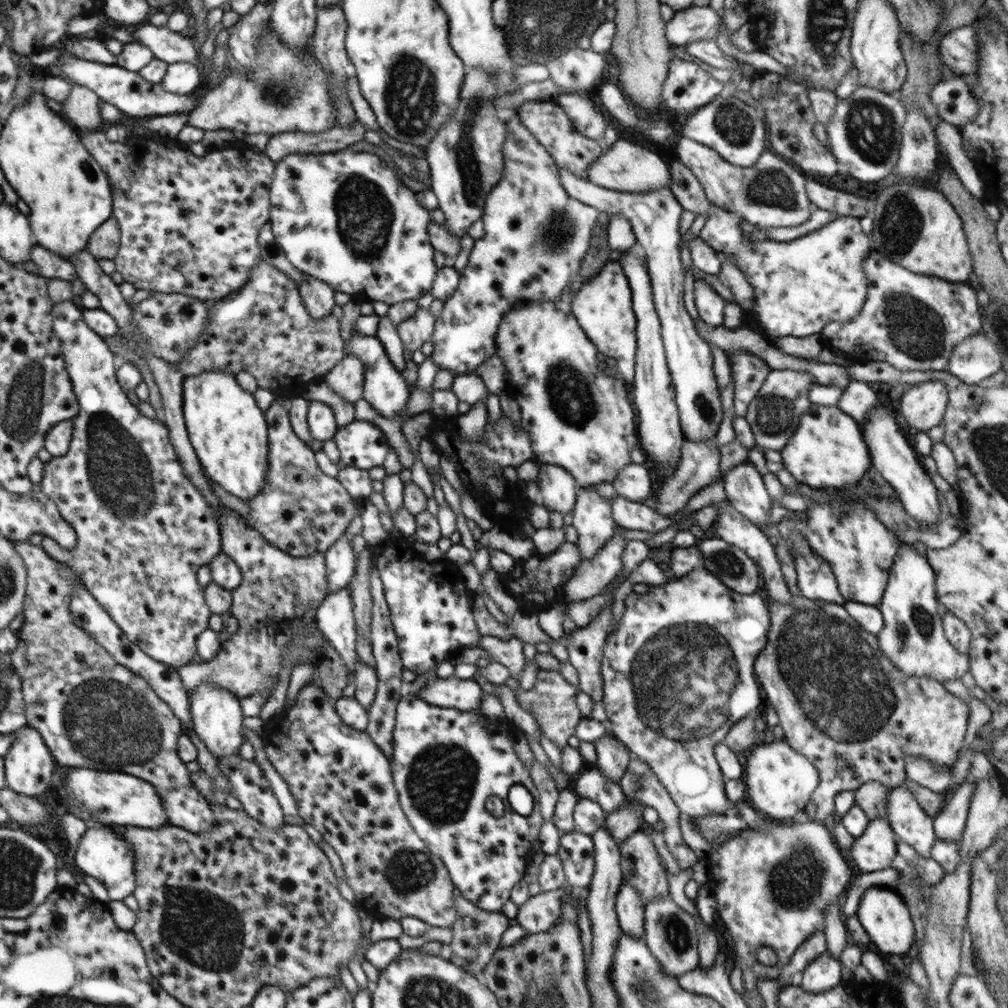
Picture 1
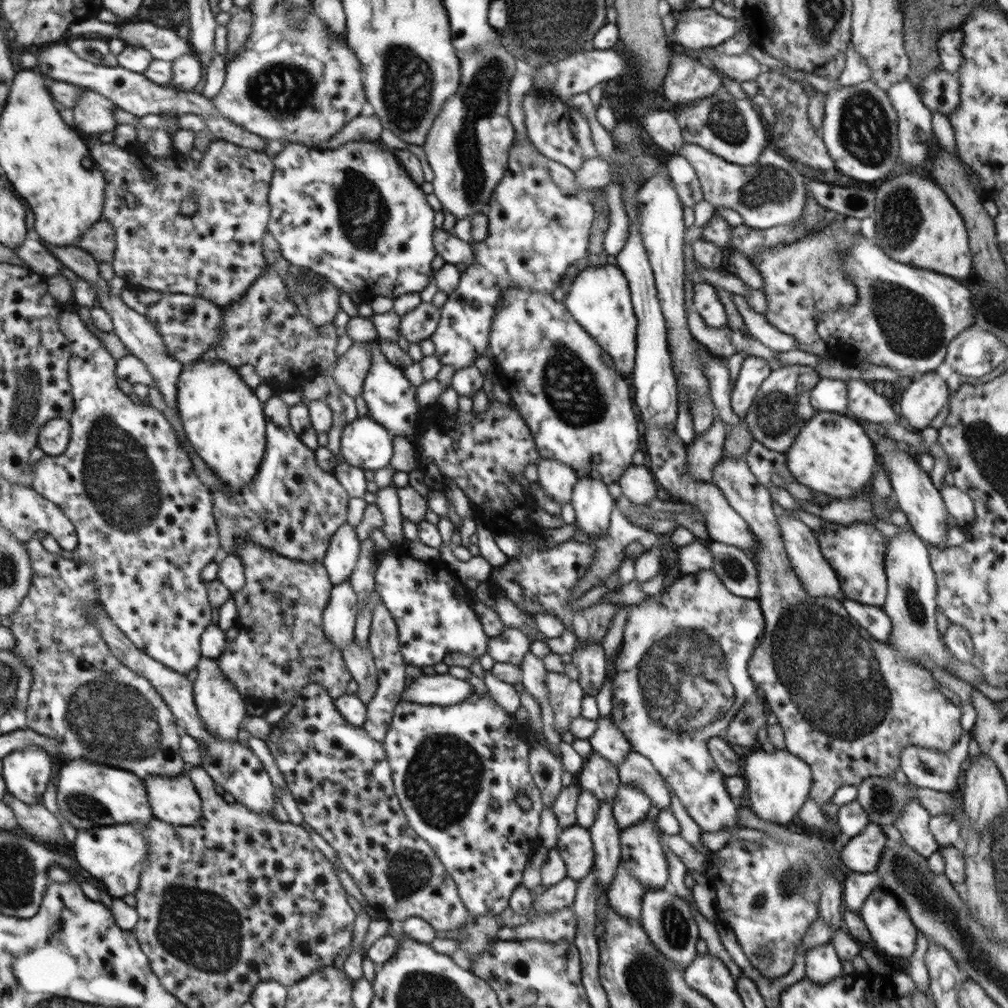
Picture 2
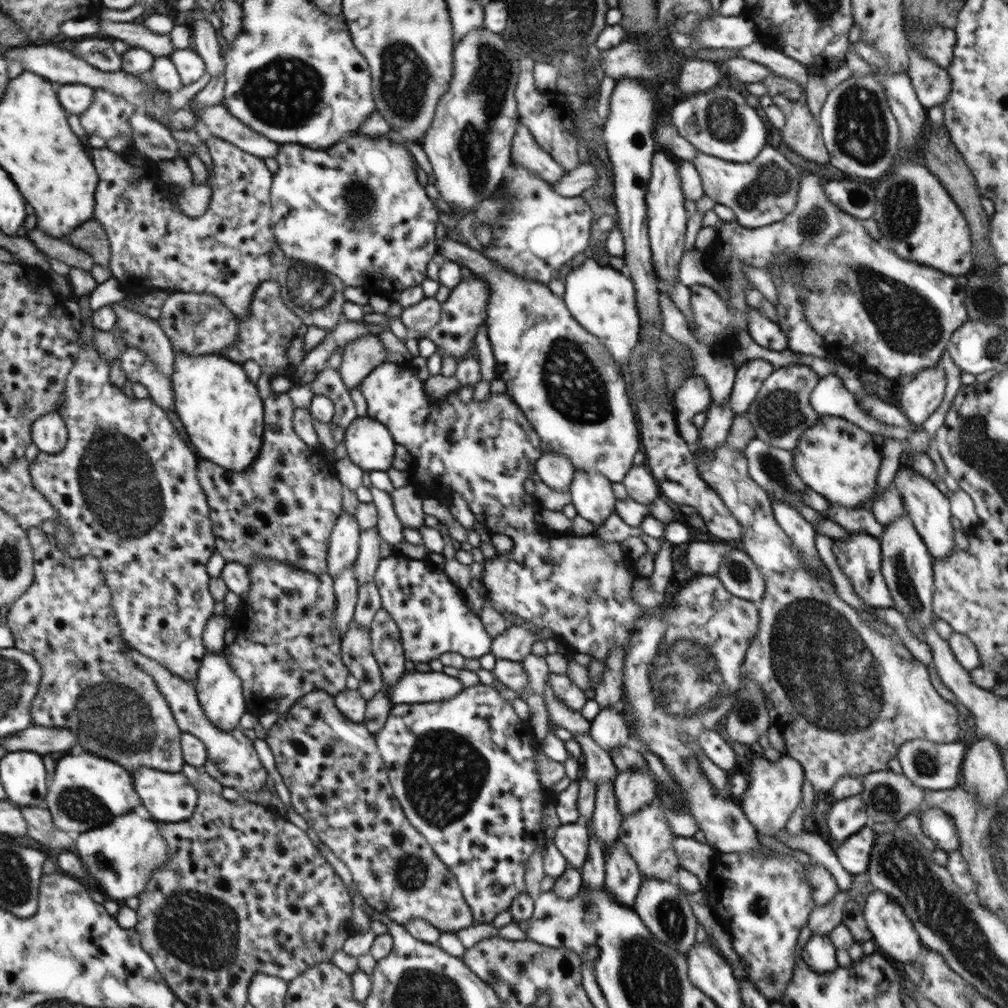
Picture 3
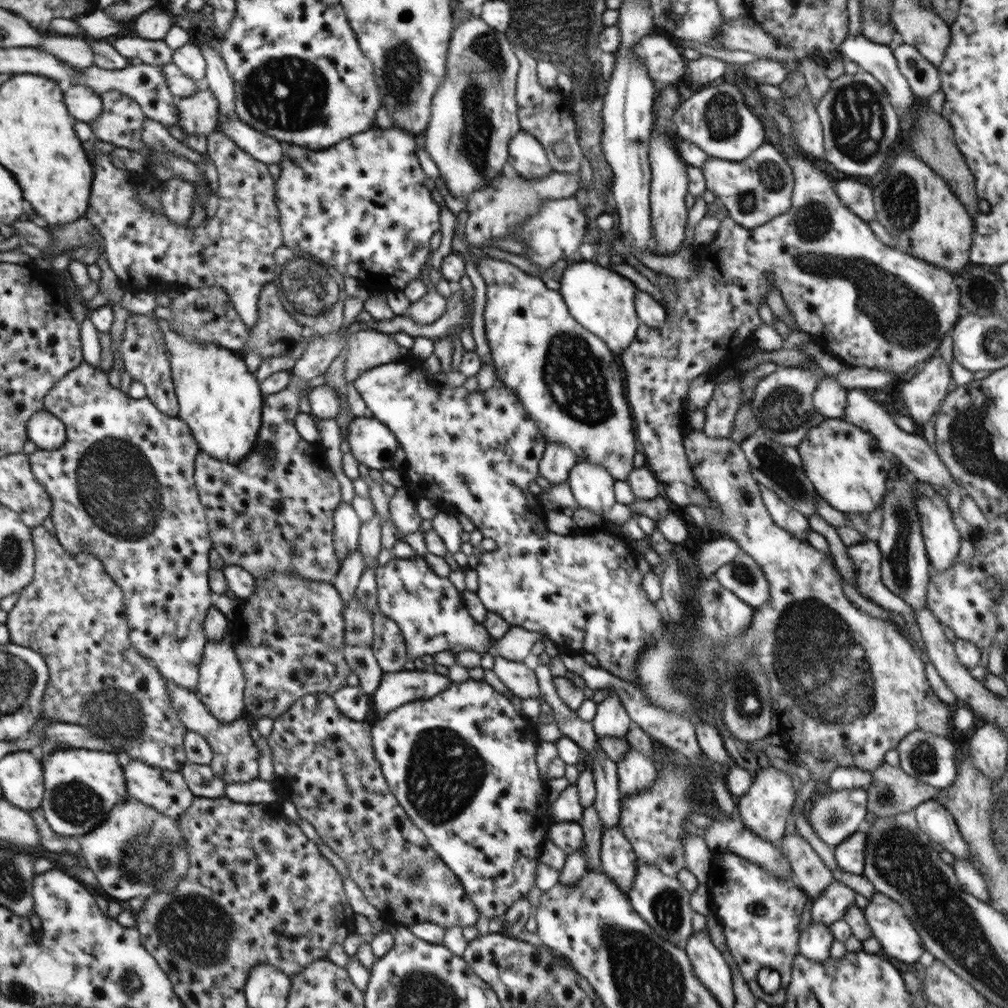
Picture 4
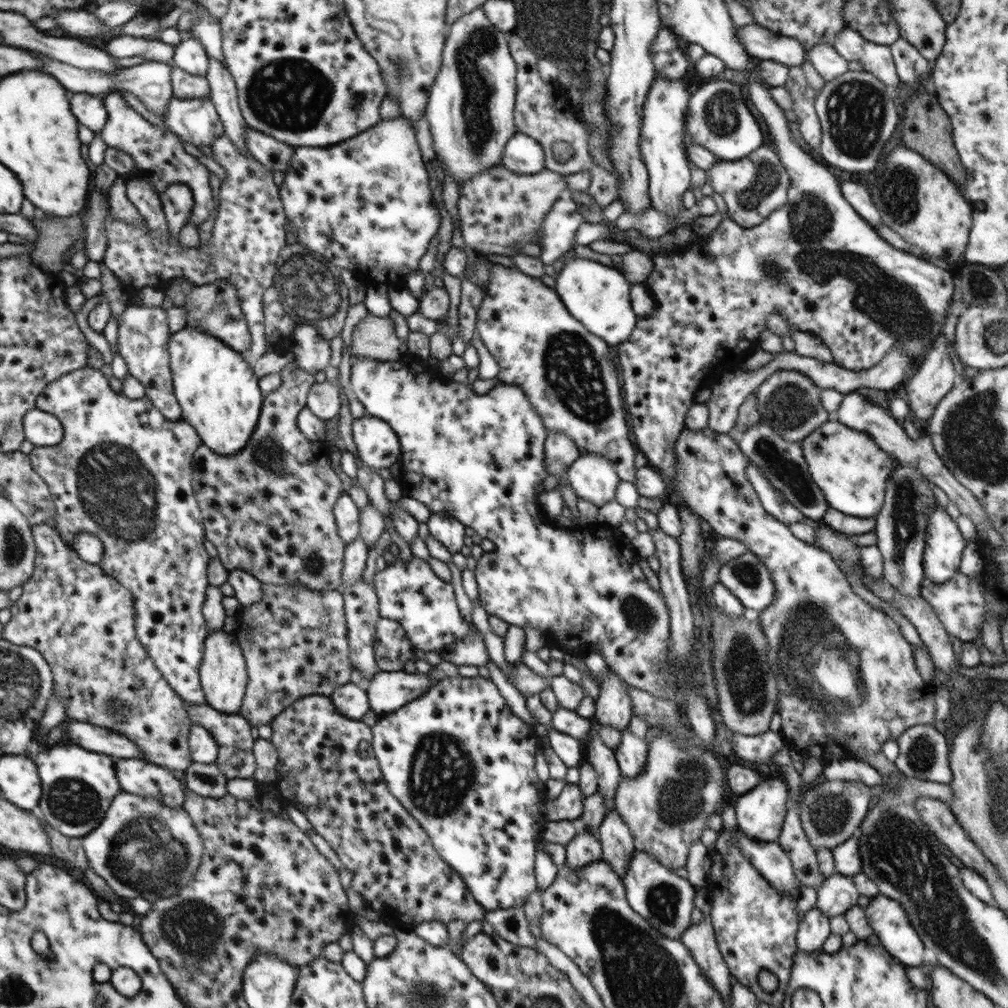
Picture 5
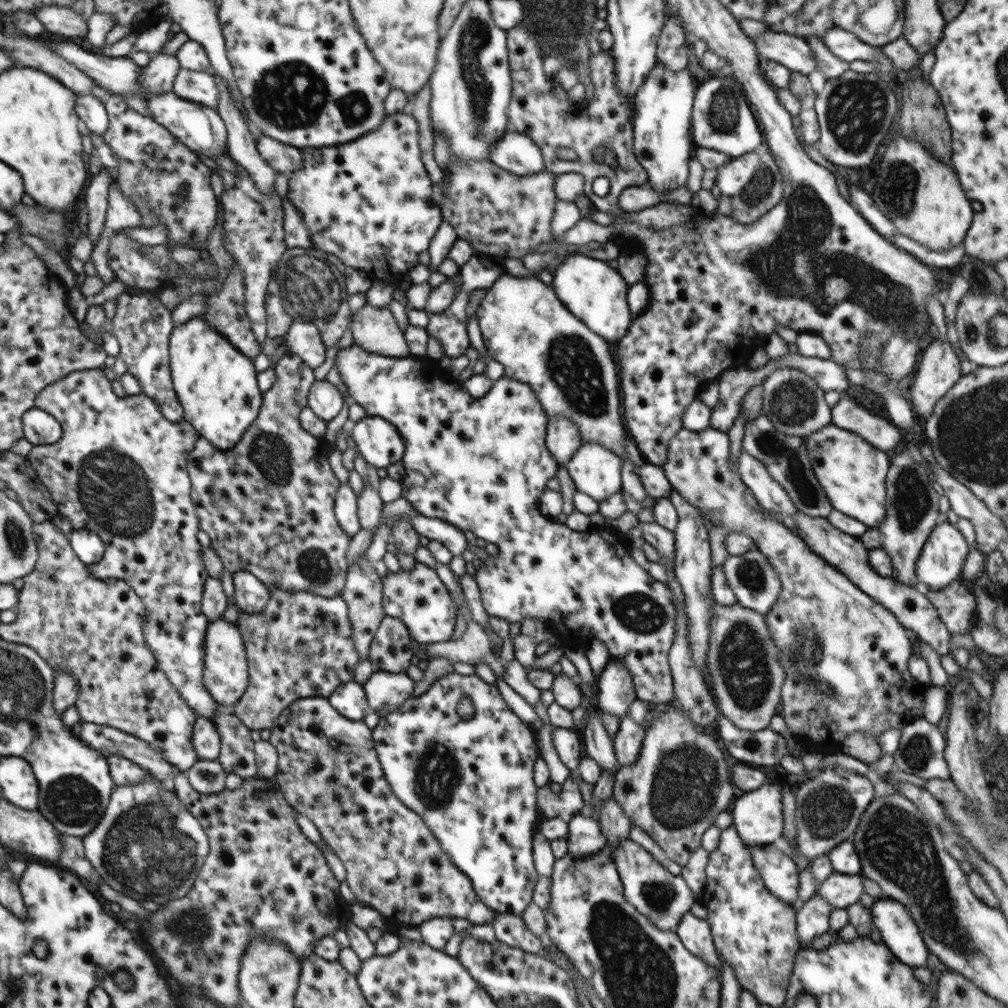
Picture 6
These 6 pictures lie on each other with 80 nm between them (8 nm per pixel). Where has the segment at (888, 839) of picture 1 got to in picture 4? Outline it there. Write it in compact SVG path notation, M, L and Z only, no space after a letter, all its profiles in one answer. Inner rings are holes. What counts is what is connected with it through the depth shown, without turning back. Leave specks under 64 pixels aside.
M864 828L856 831L844 842L832 848L837 866L843 872L863 874L865 865L866 837Z

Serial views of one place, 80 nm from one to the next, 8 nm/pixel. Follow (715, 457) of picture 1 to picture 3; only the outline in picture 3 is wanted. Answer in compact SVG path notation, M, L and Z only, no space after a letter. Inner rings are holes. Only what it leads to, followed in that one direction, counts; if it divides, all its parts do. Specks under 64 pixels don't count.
M712 402L706 412L706 423L699 433L698 442L702 443L704 449L710 453L718 445L727 443L727 436L735 412L729 407L729 402L727 404L715 404L715 402Z

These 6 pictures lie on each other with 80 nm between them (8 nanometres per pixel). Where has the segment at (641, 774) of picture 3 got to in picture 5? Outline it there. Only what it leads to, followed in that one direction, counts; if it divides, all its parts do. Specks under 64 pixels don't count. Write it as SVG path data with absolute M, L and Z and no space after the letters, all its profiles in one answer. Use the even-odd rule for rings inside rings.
M626 727L621 732L621 743L617 750L614 750L621 776L634 778L638 776L647 765L649 755L649 744L647 739L640 739L634 736Z

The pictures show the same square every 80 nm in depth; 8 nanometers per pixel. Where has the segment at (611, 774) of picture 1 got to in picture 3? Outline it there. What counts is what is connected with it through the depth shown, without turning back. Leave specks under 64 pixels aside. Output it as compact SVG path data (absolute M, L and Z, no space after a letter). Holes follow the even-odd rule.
M617 705L600 708L598 715L591 720L589 732L596 744L600 744L609 754L613 748L626 745L632 733Z

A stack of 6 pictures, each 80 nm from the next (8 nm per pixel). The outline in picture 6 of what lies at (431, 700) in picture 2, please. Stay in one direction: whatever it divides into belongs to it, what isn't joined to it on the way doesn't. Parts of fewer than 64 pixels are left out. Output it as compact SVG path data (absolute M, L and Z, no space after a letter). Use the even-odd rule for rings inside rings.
M374 670L362 686L369 708L378 712L384 706L399 707L412 696L415 682L406 673Z

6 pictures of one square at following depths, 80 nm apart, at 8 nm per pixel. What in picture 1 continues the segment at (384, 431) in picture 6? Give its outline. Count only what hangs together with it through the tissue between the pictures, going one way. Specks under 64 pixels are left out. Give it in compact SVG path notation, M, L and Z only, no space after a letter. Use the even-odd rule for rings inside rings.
M354 420L338 428L333 440L340 451L340 461L362 470L383 466L390 452L385 434L365 420Z

